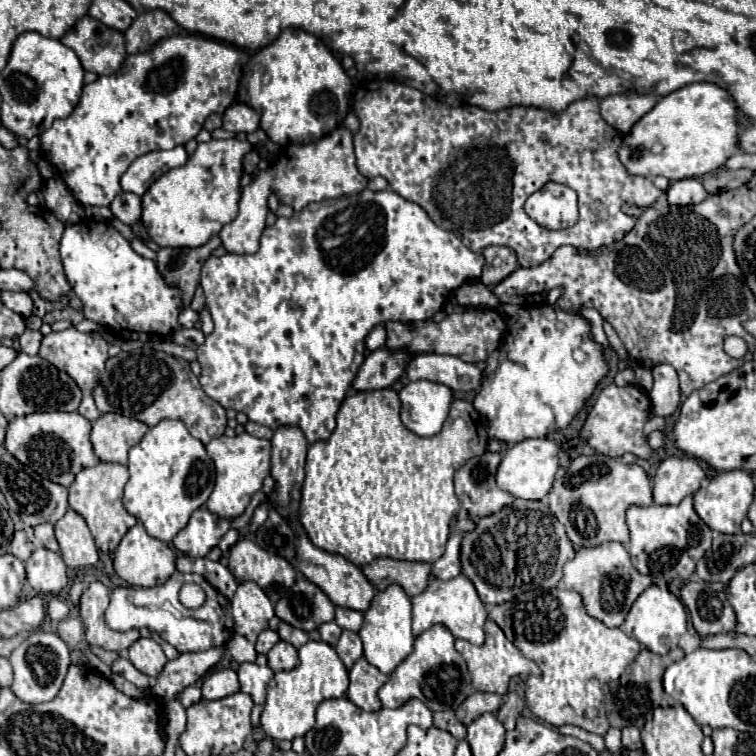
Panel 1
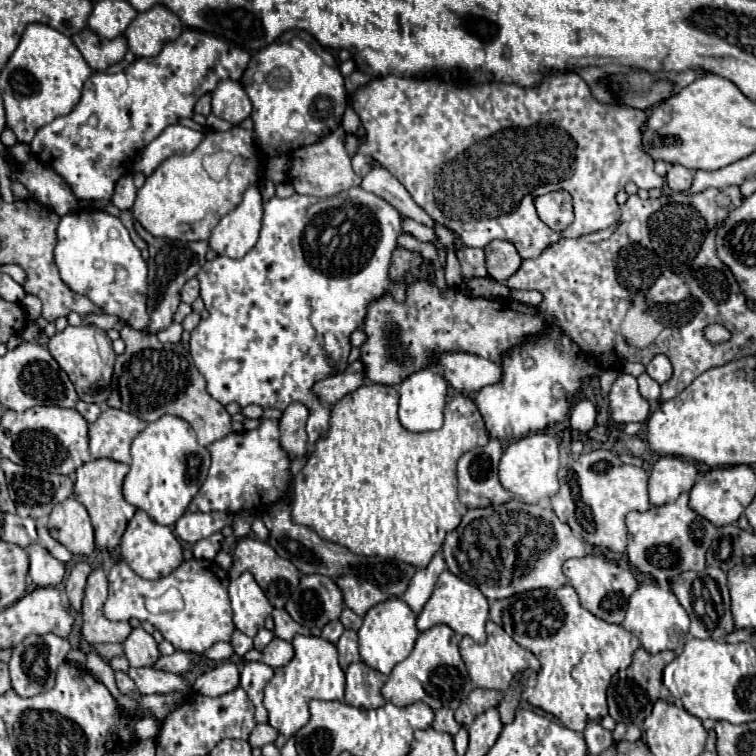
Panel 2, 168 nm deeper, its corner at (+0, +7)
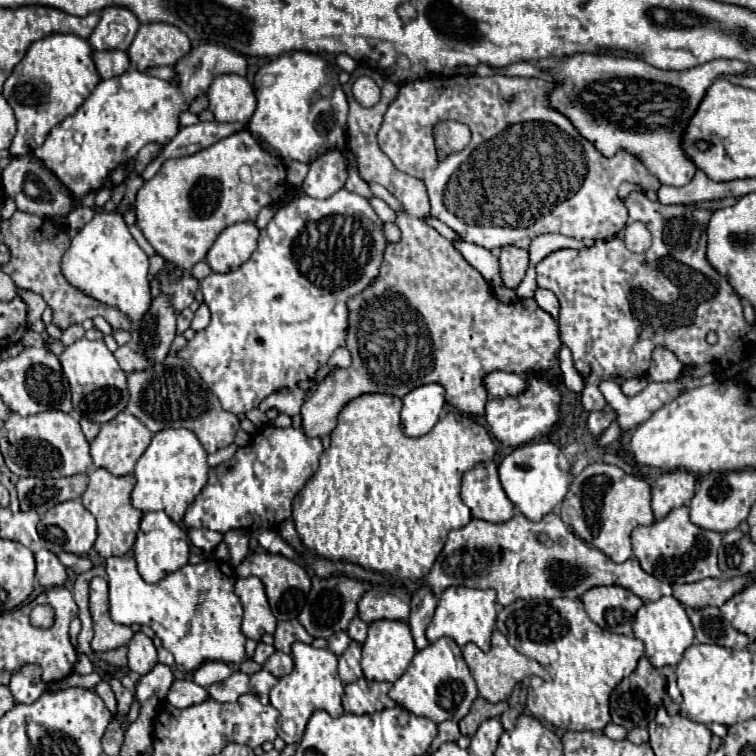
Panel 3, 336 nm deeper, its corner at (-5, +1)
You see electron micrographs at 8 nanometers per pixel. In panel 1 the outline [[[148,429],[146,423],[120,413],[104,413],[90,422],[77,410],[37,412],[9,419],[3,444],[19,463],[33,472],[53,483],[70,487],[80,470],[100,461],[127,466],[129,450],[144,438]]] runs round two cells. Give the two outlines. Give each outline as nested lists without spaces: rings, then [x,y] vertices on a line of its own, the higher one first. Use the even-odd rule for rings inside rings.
[[[77,410],[37,412],[9,419],[3,444],[19,463],[64,487],[72,485],[80,470],[100,462],[91,443],[91,422]]]
[[[120,413],[101,414],[91,422],[94,454],[100,461],[127,466],[129,450],[144,438],[148,429],[146,423]]]

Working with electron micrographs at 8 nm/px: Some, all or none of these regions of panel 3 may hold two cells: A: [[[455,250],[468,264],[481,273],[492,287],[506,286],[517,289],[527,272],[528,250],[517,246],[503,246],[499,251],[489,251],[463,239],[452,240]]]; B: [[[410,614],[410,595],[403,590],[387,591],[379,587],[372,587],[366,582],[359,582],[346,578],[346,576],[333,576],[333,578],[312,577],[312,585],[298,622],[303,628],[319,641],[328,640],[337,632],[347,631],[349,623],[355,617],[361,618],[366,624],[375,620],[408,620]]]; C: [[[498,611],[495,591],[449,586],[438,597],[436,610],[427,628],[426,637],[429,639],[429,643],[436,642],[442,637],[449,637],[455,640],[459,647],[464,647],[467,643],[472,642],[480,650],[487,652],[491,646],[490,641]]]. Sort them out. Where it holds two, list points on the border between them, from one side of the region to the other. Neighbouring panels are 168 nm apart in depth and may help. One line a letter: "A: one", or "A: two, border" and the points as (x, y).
A: two, border (499, 251), (497, 253), (497, 265), (502, 284)
B: two, border (372, 588), (367, 589), (358, 600), (357, 615)
C: one

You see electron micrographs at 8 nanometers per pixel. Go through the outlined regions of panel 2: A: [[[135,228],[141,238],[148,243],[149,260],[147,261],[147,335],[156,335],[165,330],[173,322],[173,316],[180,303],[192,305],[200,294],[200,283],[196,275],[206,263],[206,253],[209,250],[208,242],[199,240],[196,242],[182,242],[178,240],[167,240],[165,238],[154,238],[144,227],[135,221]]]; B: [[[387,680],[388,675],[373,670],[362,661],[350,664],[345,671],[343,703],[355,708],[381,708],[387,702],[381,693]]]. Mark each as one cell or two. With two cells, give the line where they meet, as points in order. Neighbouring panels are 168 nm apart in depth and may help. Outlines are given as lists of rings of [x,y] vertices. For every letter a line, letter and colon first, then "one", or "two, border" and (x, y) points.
A: two, border (194, 277), (190, 277), (179, 291), (181, 302)
B: one

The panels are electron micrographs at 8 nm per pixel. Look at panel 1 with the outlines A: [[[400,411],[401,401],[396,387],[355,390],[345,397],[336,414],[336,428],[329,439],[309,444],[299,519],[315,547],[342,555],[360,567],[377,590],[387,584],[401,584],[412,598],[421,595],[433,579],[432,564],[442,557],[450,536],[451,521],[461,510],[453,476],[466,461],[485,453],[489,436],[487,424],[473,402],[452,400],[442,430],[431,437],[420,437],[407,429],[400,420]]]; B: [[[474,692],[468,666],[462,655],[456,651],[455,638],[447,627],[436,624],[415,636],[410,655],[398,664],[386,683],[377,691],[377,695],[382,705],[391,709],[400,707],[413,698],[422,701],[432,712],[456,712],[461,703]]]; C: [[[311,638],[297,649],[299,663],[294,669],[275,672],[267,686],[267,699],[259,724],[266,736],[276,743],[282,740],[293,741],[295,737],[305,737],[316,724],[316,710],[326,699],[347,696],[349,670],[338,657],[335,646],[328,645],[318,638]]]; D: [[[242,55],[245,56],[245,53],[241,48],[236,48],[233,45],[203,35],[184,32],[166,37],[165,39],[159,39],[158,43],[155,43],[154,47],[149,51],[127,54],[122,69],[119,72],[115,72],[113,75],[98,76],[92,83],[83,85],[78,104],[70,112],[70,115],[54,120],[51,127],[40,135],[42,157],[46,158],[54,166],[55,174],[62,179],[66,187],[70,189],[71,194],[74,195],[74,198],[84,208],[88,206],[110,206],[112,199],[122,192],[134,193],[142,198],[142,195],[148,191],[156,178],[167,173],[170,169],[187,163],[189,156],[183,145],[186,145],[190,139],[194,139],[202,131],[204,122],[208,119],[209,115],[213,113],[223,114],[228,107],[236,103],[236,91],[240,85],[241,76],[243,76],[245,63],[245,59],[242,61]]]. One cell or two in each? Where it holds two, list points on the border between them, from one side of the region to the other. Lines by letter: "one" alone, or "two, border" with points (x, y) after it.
A: two, border (431, 564), (421, 560), (404, 560), (384, 556), (374, 559), (361, 568)
B: one
C: one
D: two, border (182, 145), (150, 150), (138, 156), (119, 179), (123, 191)

